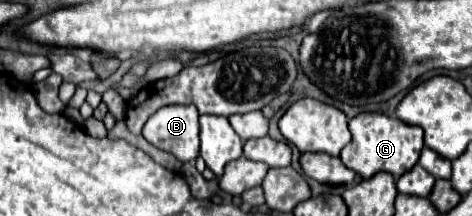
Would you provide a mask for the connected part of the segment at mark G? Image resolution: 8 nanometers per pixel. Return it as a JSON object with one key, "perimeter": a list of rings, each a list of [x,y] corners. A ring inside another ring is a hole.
{"perimeter":[[[364,112],[350,120],[352,142],[344,146],[340,158],[344,166],[352,168],[362,178],[372,178],[378,172],[390,172],[392,176],[402,176],[408,172],[420,158],[424,148],[424,132],[418,126],[404,124],[398,118],[390,118],[380,112]]]}

